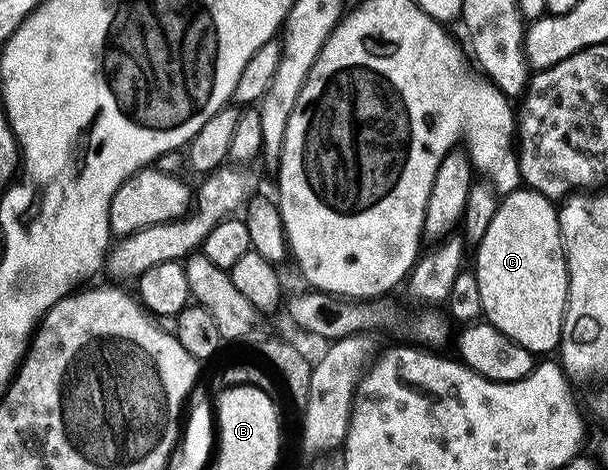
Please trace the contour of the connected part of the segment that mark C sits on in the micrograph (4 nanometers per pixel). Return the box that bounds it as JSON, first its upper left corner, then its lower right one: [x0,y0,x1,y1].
[475,187,571,354]

